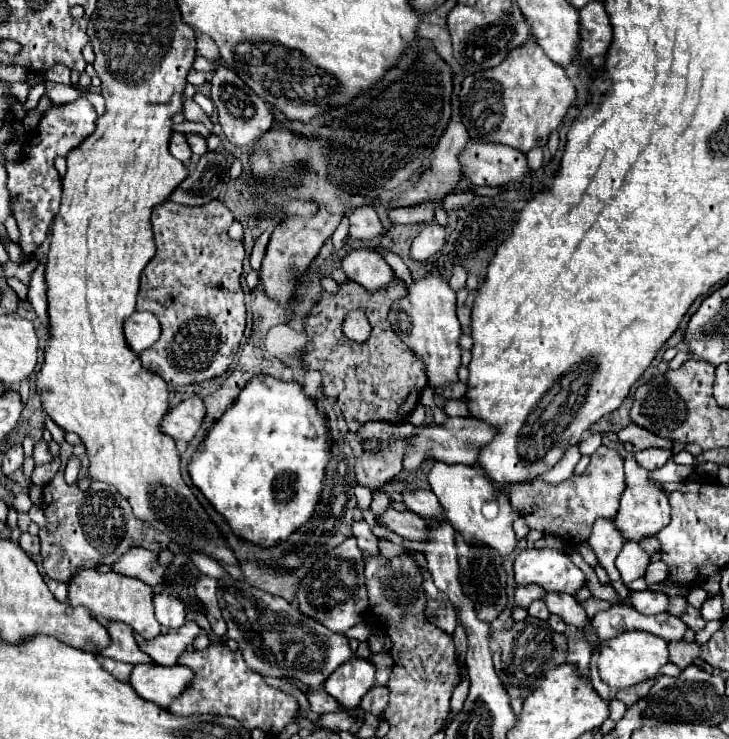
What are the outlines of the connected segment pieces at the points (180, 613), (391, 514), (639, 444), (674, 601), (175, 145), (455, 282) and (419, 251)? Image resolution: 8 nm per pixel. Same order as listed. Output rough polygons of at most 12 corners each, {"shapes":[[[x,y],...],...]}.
{"shapes":[[[156,591],[158,623],[178,629],[186,621],[184,603]],[[388,509],[380,519],[408,541],[428,541],[430,523],[412,511]],[[630,423],[618,431],[622,443],[632,443],[636,451],[644,447],[670,449],[670,441]],[[670,597],[668,611],[682,617],[688,609],[686,597]],[[174,133],[170,153],[178,161],[190,161],[186,133]],[[454,267],[450,285],[454,291],[466,287],[466,271]],[[426,225],[412,241],[410,257],[426,261],[444,245],[444,227]]]}

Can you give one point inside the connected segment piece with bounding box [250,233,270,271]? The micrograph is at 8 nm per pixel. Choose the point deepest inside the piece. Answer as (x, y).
(259, 249)

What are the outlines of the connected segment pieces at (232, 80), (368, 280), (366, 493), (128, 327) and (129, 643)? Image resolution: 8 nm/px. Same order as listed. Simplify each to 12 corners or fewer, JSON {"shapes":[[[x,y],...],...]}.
{"shapes":[[[222,63],[210,99],[226,139],[250,145],[272,127],[264,101]],[[368,249],[342,261],[350,281],[370,293],[394,279],[390,265]],[[356,485],[358,511],[368,509],[372,501],[370,489]],[[136,311],[124,323],[124,335],[134,353],[160,339],[156,315]],[[116,621],[108,627],[112,645],[100,653],[130,665],[156,665],[140,651],[132,629]]]}

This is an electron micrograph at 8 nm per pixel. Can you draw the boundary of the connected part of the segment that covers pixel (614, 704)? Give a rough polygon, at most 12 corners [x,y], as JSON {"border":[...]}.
{"border":[[617,699],[610,701],[610,719],[617,723],[627,706]]}

